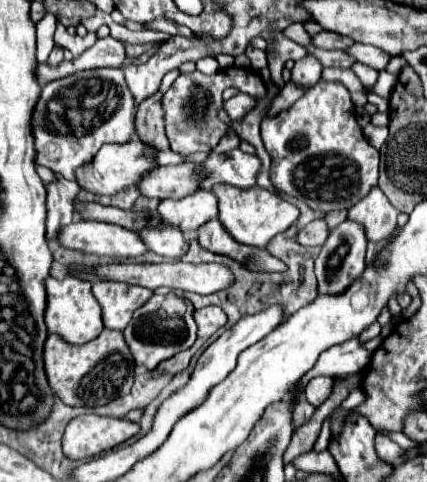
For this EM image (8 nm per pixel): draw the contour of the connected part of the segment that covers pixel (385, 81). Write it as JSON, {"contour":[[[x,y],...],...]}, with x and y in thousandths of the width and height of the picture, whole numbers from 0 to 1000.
{"contour":[[[895,145],[895,149],[890,149],[890,162],[885,162],[885,174],[881,174],[871,187],[876,187],[885,199],[909,203],[913,191],[918,191],[918,183],[923,183],[923,174],[927,174],[927,158],[918,158],[918,154],[909,154],[904,145]]]}

